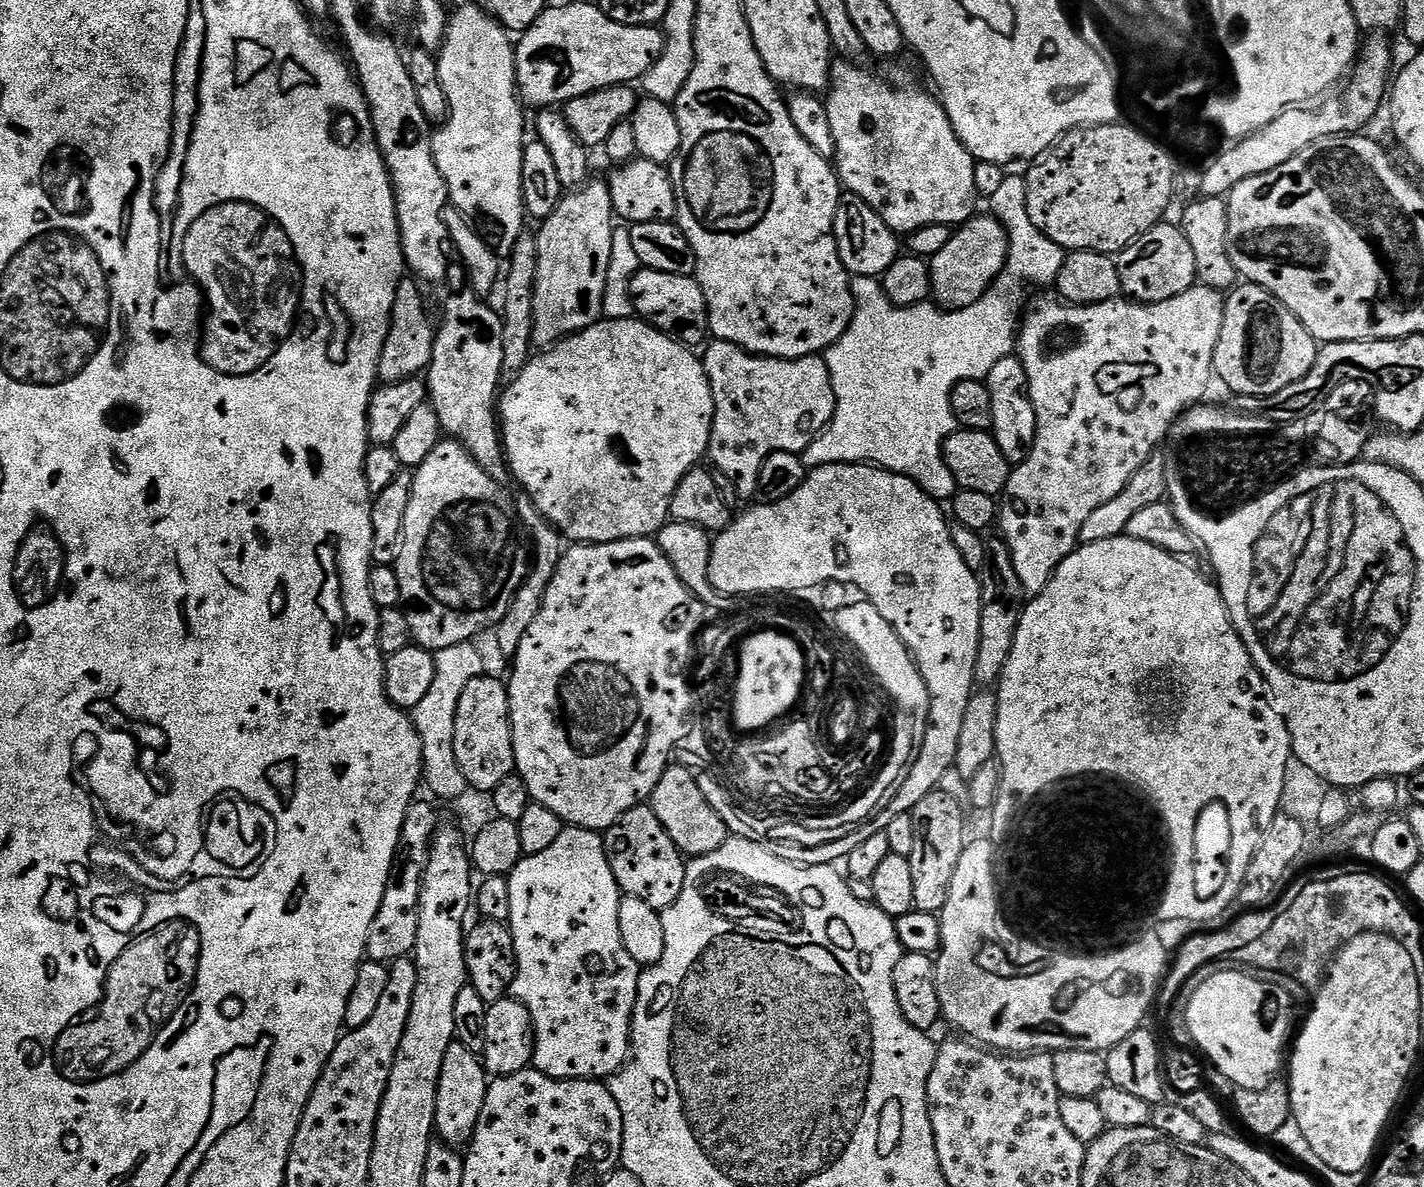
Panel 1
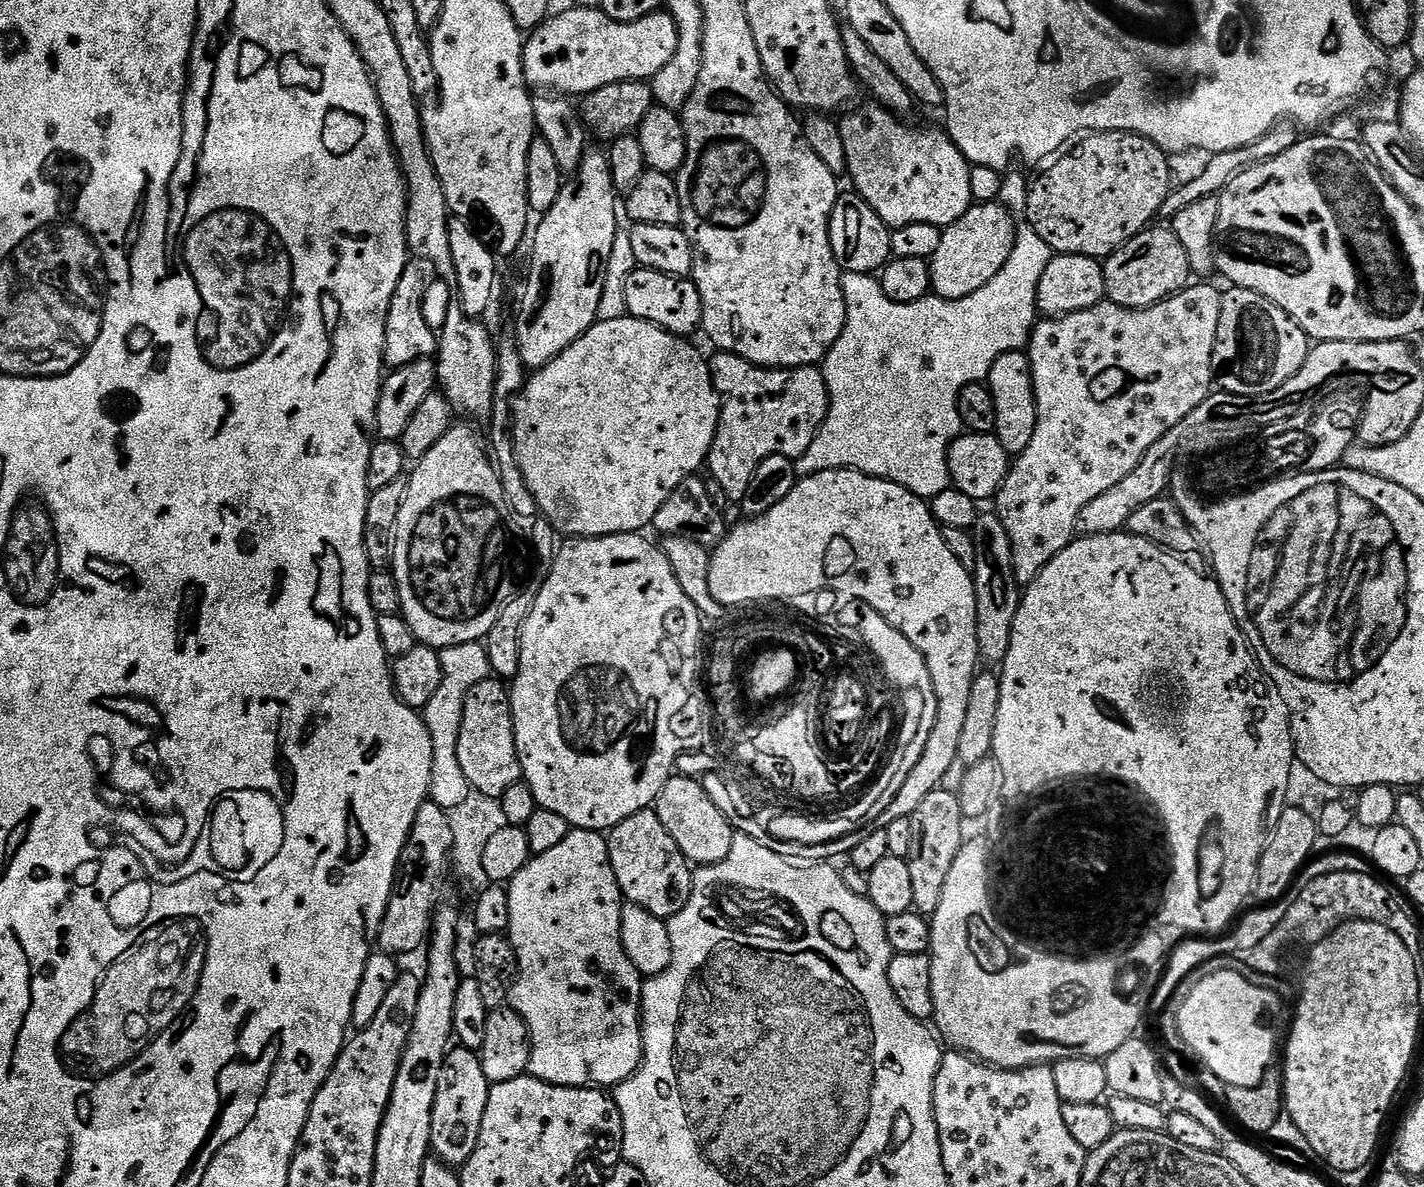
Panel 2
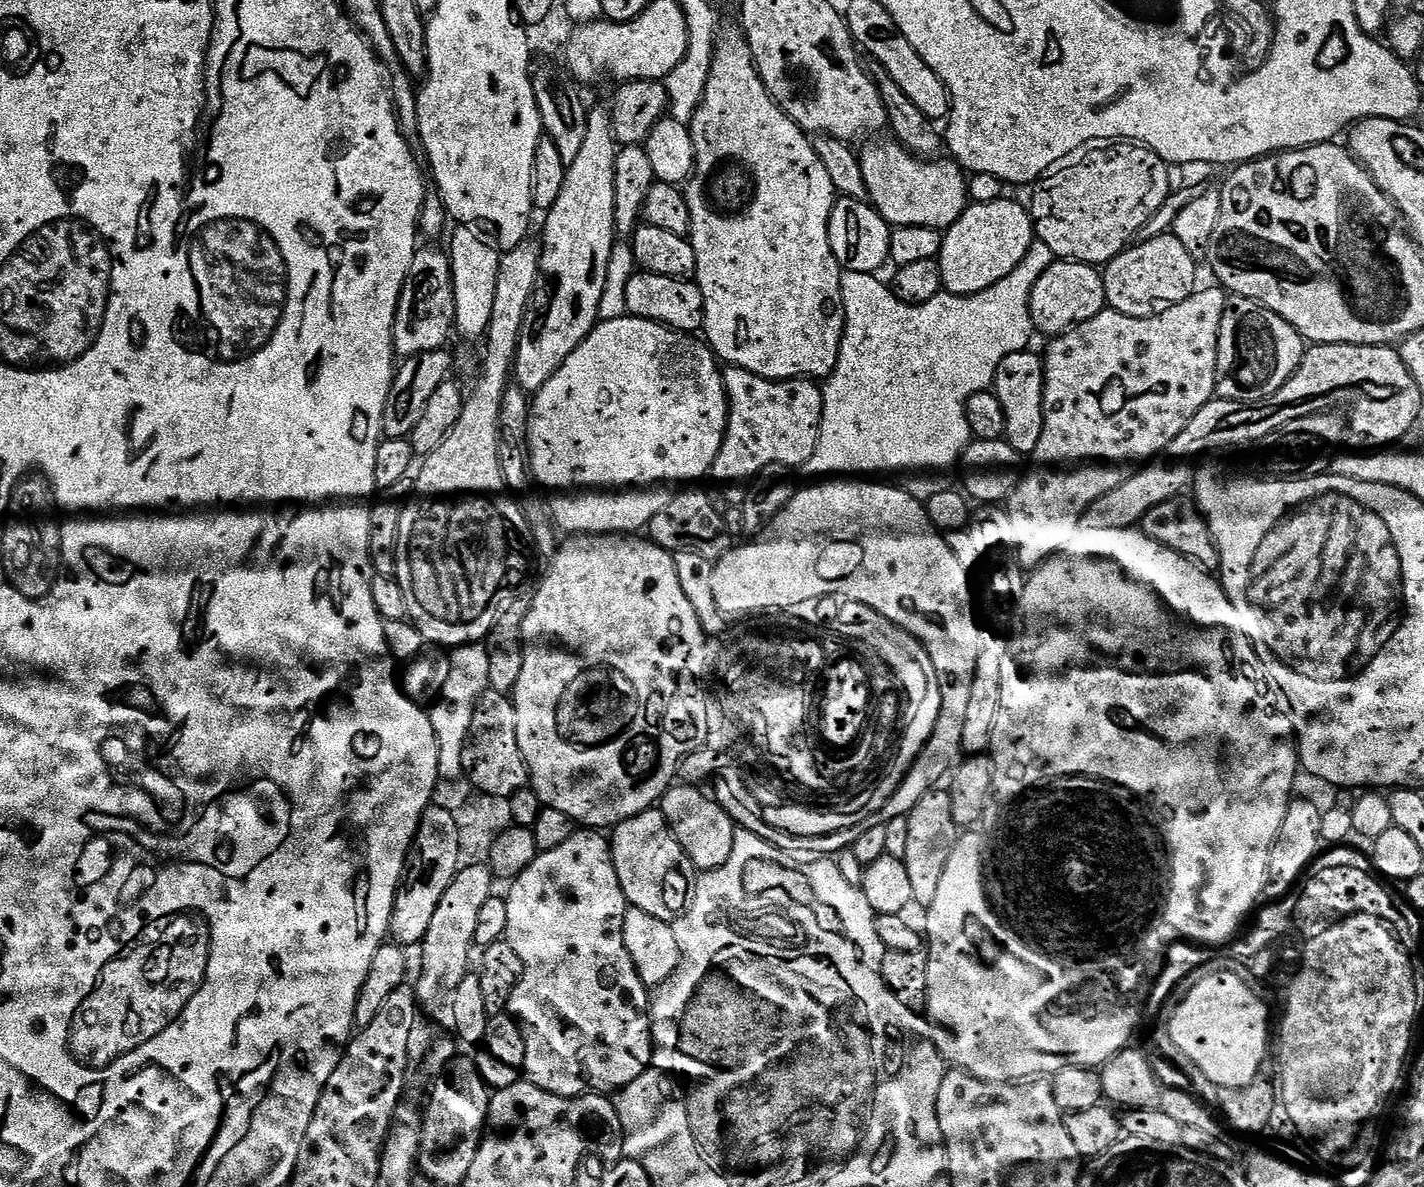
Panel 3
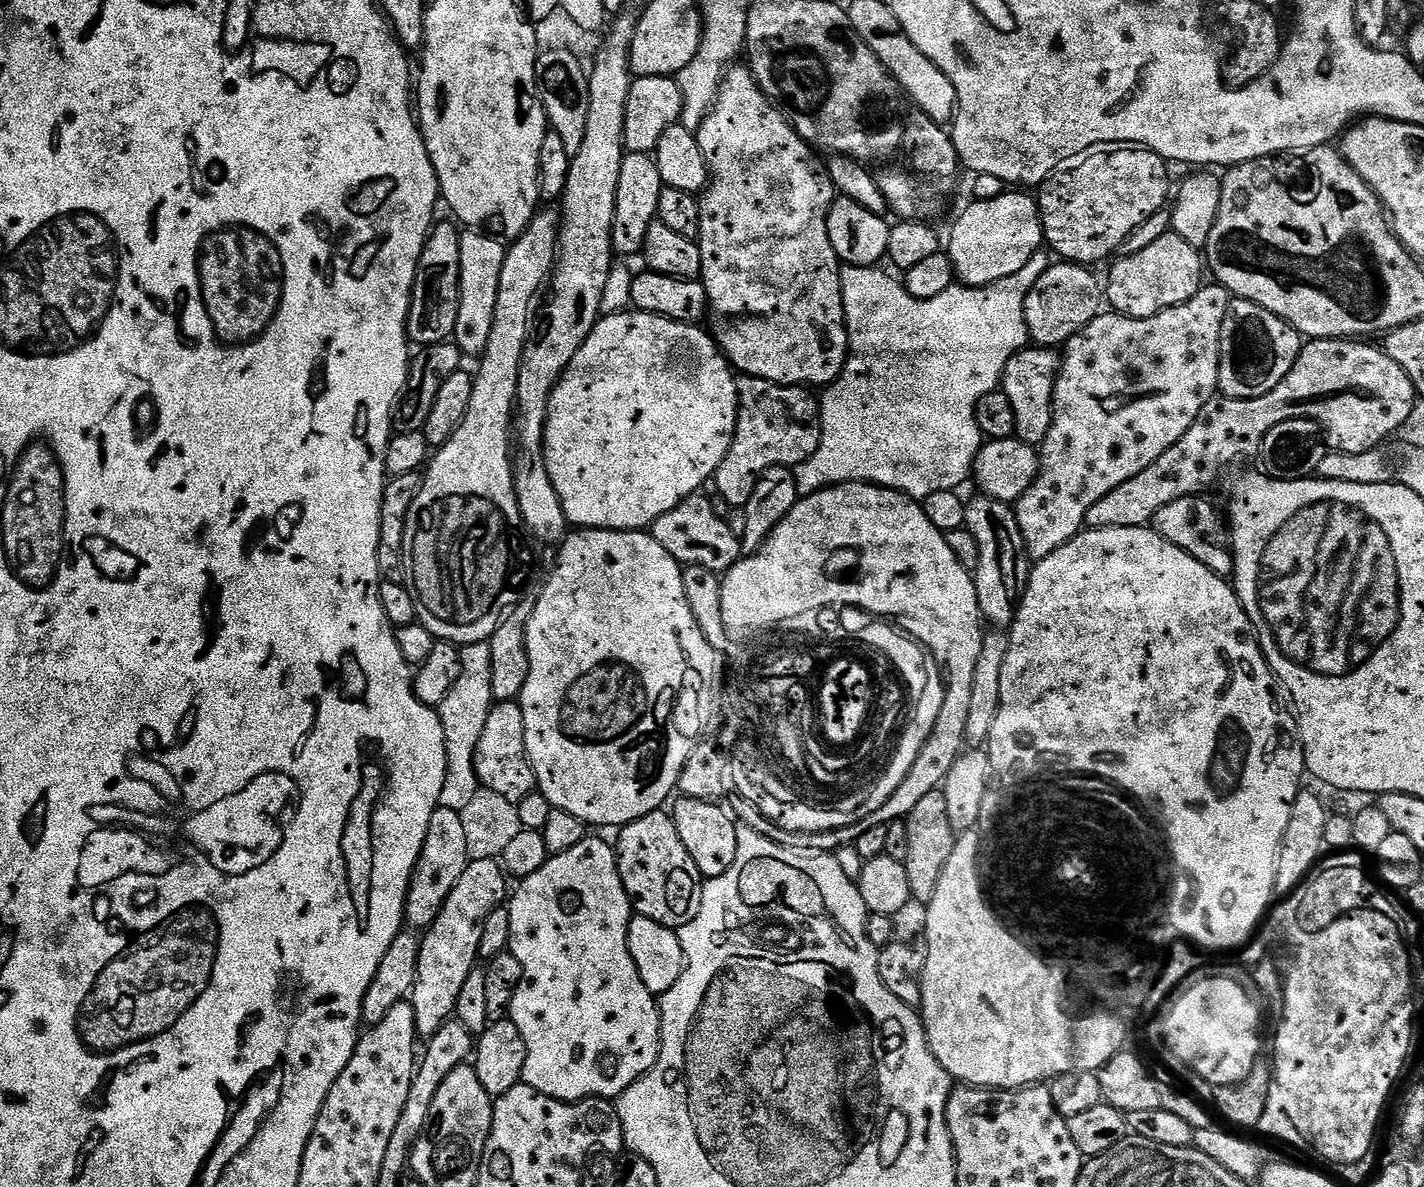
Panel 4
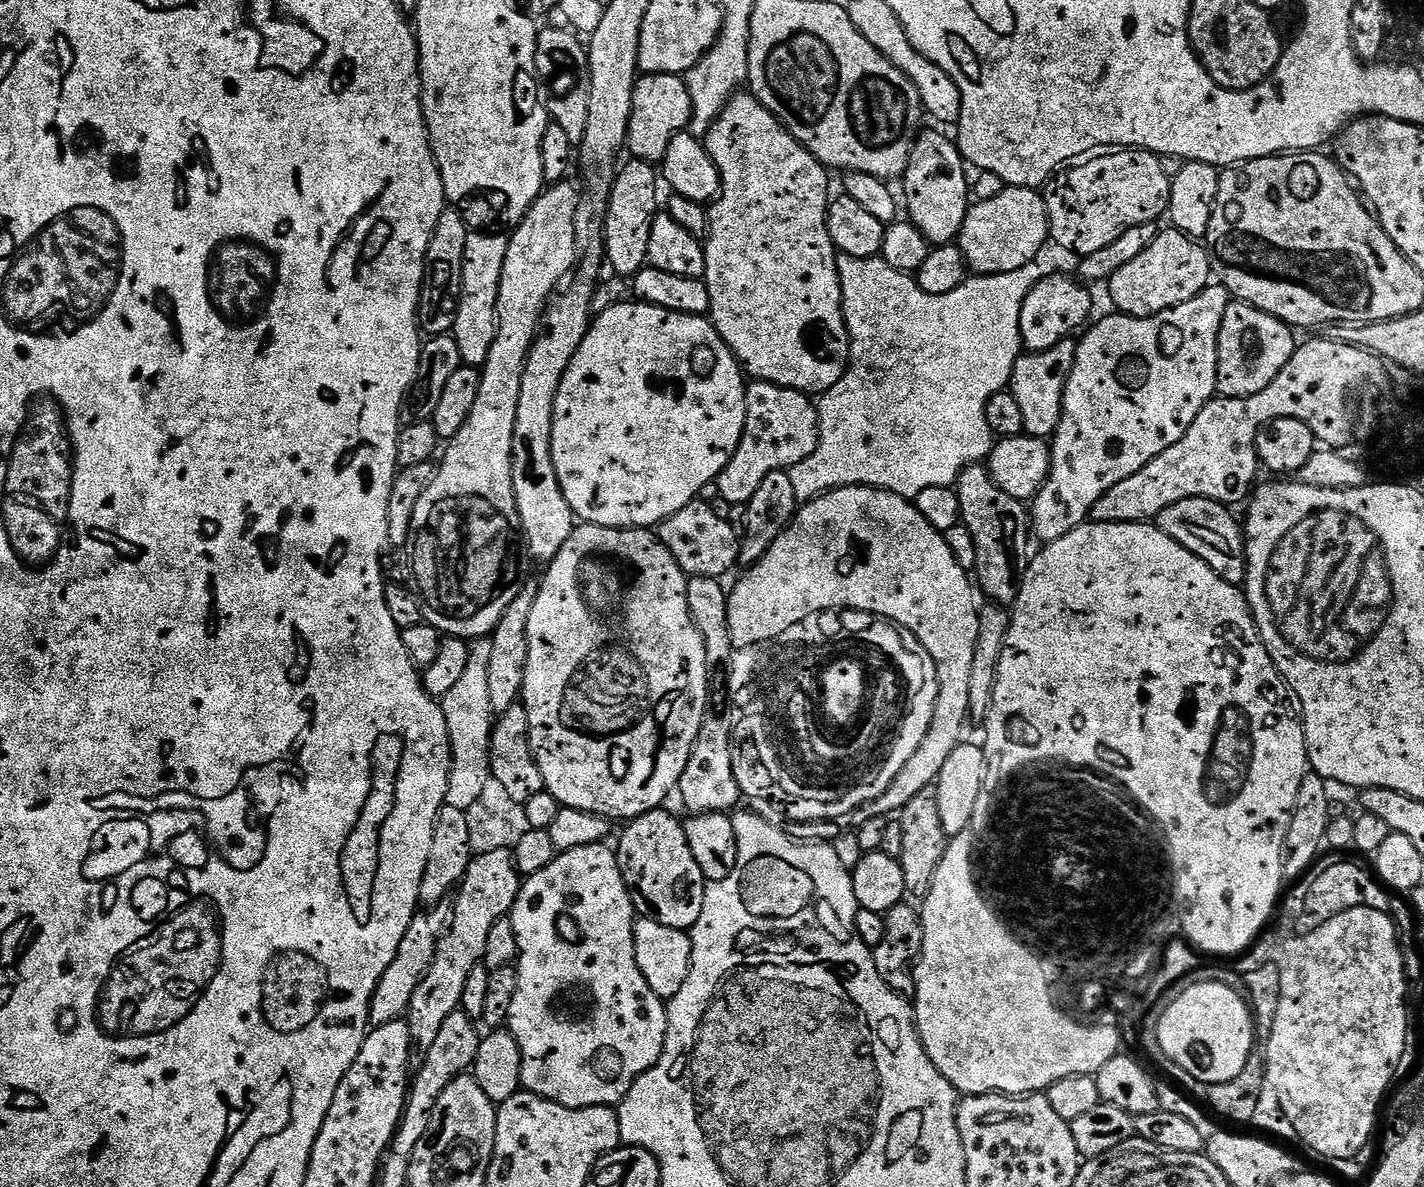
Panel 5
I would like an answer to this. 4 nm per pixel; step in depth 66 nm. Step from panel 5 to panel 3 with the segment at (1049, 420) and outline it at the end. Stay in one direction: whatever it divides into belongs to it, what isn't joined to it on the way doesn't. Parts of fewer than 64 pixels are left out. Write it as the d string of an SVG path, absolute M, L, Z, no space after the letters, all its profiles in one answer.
M1033 350L1011 352L998 362L994 391L1002 402L1002 414L1006 414L1006 430L1003 439L1018 454L1035 453L1038 438L1044 425L1044 360Z

